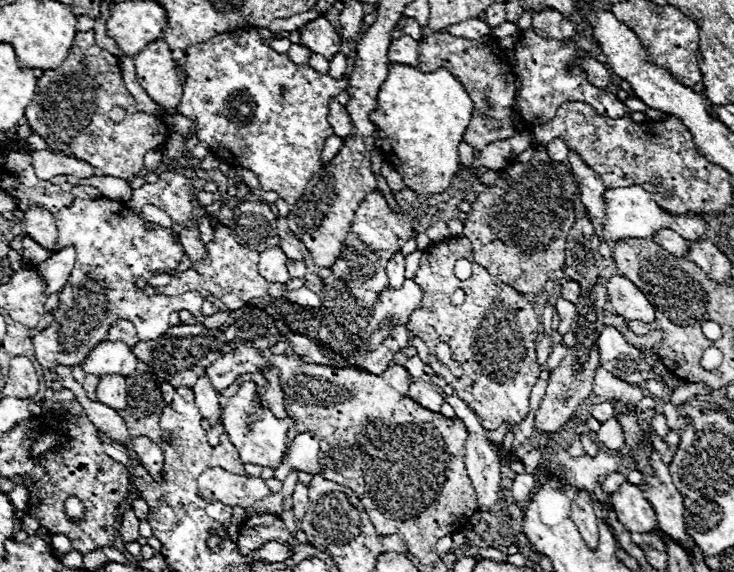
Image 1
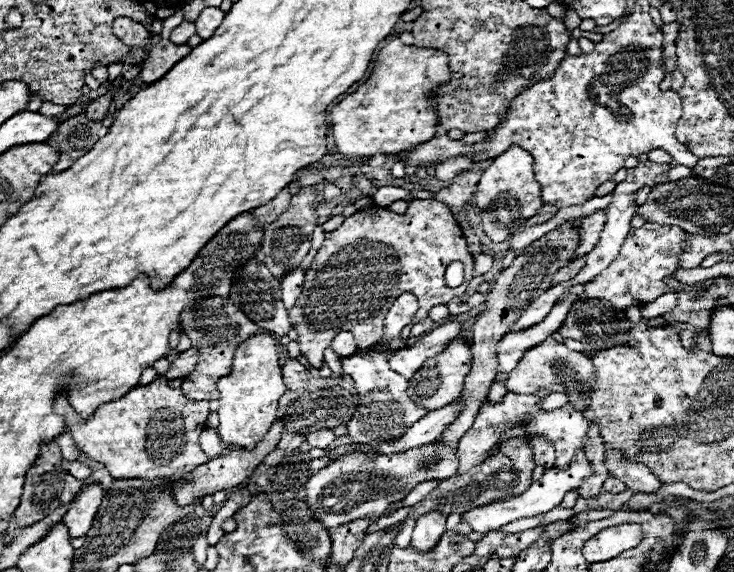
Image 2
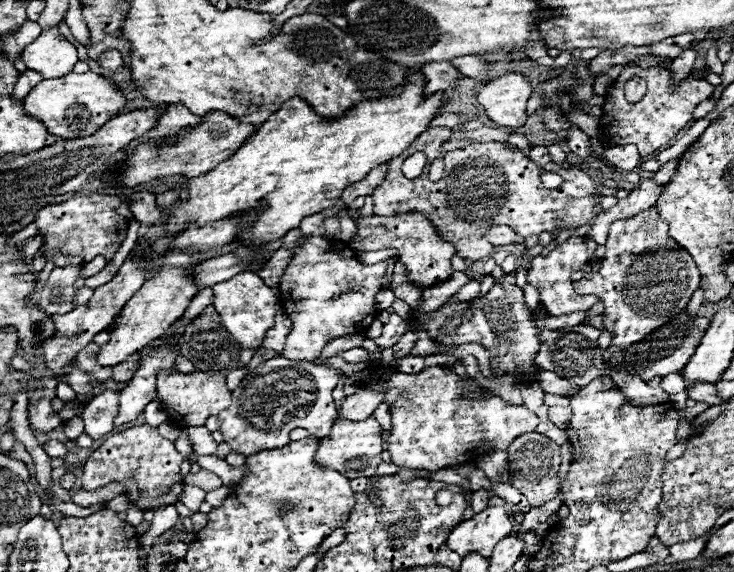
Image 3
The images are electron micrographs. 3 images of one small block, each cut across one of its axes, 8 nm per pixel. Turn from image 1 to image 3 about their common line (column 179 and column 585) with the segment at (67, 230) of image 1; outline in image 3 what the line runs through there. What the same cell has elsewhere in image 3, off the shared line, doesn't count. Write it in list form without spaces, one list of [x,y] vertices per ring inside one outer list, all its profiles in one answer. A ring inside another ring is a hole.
[[[572,236],[564,244],[554,246],[548,254],[534,256],[532,266],[528,270],[528,284],[532,284],[538,290],[542,308],[546,310],[548,316],[562,316],[562,314],[582,312],[582,310],[592,308],[596,302],[600,302],[600,298],[576,294],[574,288],[572,288],[572,274],[582,270],[588,264],[588,260],[590,260],[588,258],[588,246],[586,246],[582,236]]]

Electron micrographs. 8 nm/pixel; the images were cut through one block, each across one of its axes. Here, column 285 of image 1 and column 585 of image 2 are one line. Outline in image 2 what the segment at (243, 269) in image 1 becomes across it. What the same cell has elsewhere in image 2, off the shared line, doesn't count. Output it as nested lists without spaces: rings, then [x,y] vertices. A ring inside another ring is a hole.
[[[646,222],[642,228],[632,228],[620,248],[614,262],[592,282],[584,284],[588,298],[600,298],[612,302],[614,308],[624,310],[628,306],[644,306],[662,294],[672,292],[672,274],[680,268],[680,254],[684,252],[688,232],[678,226],[660,226]]]

